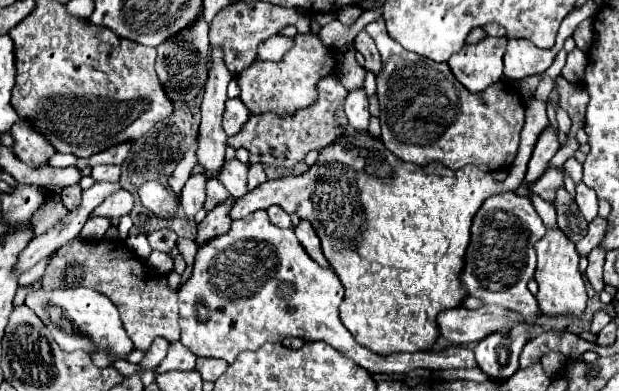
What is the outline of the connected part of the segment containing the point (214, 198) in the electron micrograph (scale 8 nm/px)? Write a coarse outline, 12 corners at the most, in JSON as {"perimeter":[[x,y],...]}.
{"perimeter":[[211,177],[207,181],[205,211],[229,197],[227,189]]}

